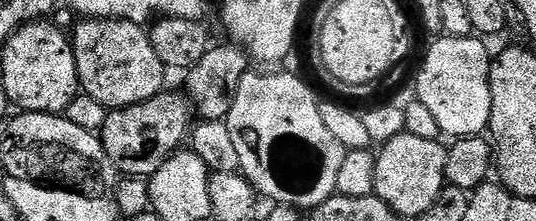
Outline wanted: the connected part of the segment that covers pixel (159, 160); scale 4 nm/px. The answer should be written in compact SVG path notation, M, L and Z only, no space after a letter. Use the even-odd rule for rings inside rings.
M162 91L148 101L109 112L98 136L117 174L150 179L183 146L180 145L183 141L185 144L193 124L194 109L183 92L168 92Z

